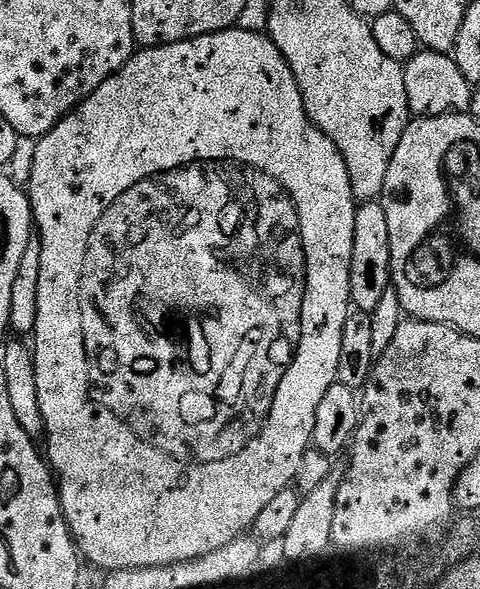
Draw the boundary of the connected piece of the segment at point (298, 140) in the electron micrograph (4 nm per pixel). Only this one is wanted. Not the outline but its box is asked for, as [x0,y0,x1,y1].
[27,28,358,572]

